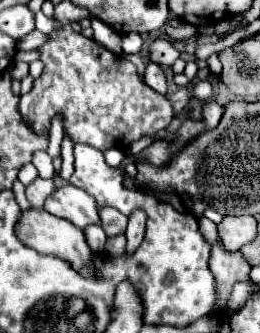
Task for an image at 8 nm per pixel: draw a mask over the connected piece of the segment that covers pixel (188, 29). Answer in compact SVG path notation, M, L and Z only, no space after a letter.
M184 23L184 25L178 27L178 29L166 25L166 35L168 35L170 39L190 39L190 37L196 35L196 29L194 29L193 25L188 25L188 23Z

